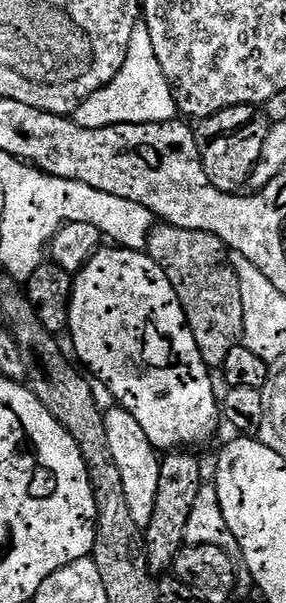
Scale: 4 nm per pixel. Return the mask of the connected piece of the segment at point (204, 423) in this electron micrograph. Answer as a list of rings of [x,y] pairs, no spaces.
[[[122,248],[110,249],[96,249],[87,265],[74,275],[67,325],[70,349],[73,354],[75,349],[74,357],[86,367],[90,377],[100,387],[107,386],[108,392],[119,401],[116,403],[128,410],[137,424],[141,424],[156,451],[171,452],[176,448],[190,447],[187,446],[190,442],[203,442],[218,428],[219,418],[221,422],[221,402],[215,399],[212,371],[201,356],[201,348],[191,327],[187,325],[181,300],[169,276],[165,276],[150,254]]]

